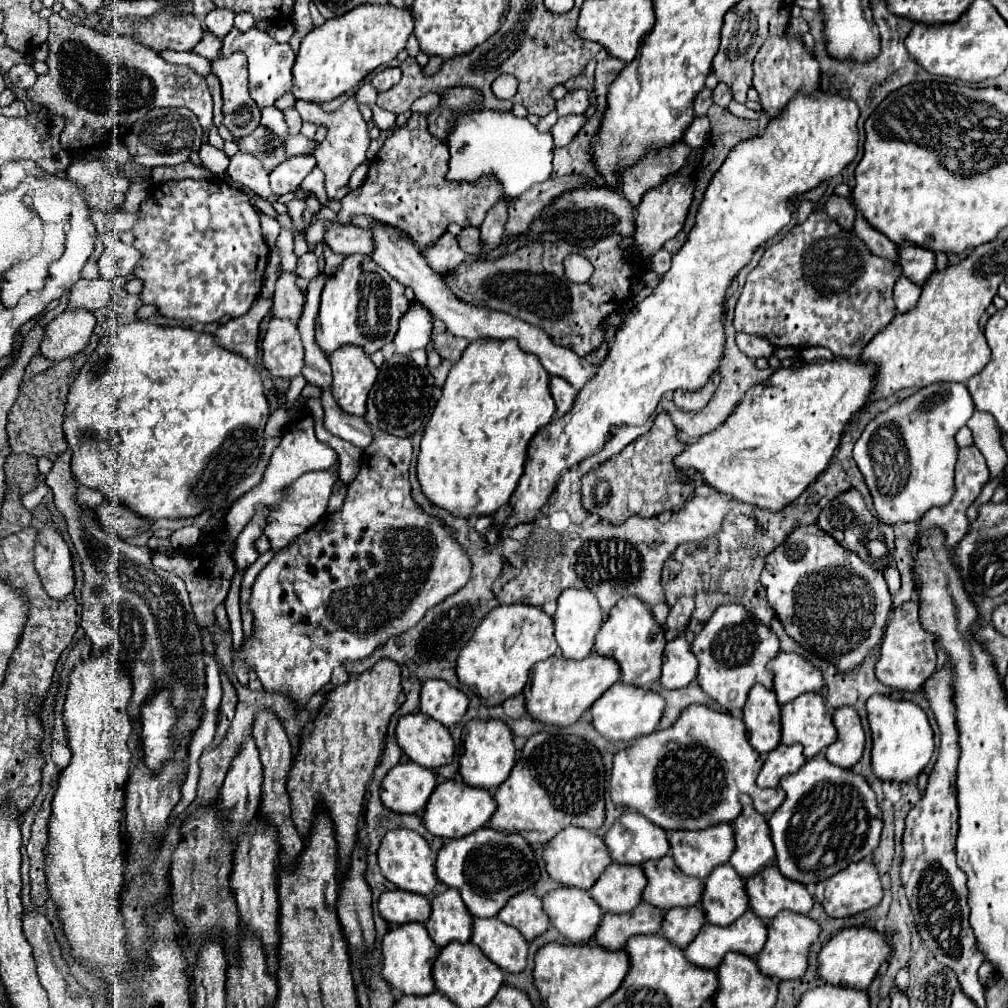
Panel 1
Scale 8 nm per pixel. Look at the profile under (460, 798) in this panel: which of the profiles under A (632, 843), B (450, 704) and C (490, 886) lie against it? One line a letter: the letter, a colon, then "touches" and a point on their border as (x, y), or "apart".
A: apart
B: apart
C: touches (466, 835)

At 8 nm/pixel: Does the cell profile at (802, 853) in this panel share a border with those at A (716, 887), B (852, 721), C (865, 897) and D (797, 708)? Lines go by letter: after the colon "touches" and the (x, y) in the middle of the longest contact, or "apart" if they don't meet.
A: apart
B: touches (834, 763)
C: touches (842, 870)
D: touches (814, 756)

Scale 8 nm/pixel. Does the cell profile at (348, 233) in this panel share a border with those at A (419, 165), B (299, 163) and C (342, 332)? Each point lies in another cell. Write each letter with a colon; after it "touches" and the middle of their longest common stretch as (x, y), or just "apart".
A: touches (342, 222)
B: apart
C: touches (357, 253)

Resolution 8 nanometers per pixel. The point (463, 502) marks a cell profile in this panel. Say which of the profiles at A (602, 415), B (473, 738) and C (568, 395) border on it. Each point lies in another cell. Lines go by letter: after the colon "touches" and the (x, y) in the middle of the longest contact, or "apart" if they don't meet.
A: touches (526, 458)
B: apart
C: touches (551, 396)

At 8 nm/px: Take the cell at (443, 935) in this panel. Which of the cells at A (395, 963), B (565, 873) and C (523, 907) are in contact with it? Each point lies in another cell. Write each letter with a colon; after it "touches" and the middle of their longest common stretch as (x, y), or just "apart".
A: touches (431, 937)
B: apart
C: apart

